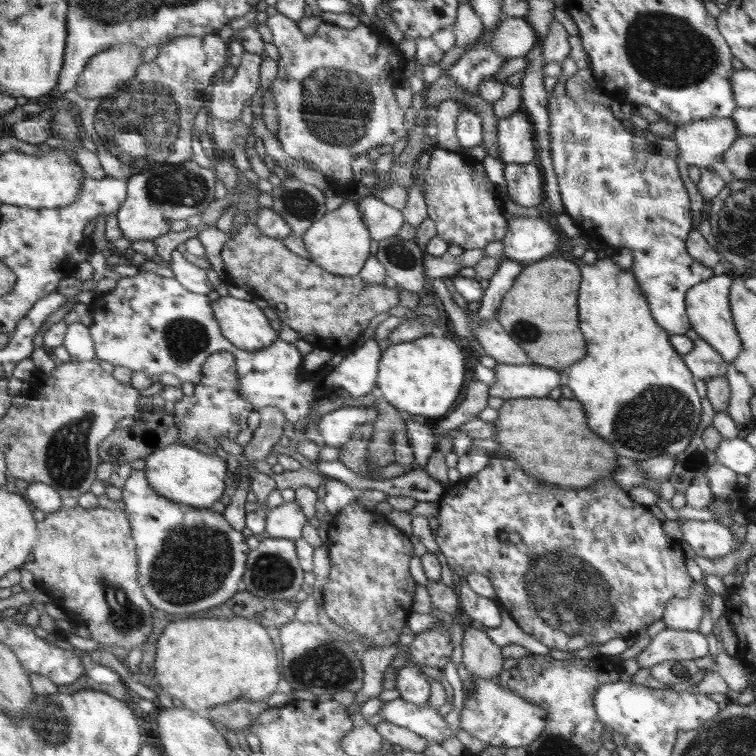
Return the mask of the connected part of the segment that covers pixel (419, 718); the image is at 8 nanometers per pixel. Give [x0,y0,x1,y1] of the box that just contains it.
[378,698,454,743]

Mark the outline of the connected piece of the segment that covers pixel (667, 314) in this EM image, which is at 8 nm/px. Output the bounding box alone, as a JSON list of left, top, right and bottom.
[546,93,714,335]

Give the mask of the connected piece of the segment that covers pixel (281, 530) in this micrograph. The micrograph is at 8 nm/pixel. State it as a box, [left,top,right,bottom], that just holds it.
[264,502,307,541]

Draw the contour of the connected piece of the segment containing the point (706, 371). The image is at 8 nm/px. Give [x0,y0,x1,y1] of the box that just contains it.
[684,337,727,382]

